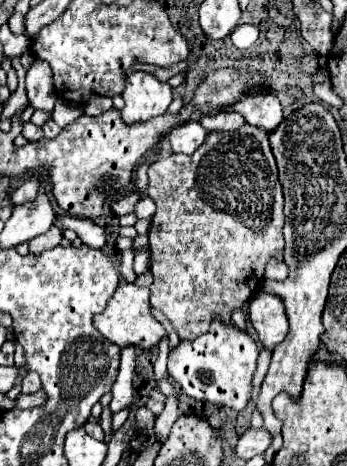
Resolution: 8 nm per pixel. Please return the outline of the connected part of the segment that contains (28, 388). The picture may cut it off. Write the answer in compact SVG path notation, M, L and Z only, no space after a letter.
M29 372L25 378L23 378L23 384L21 384L21 392L23 394L33 394L41 390L41 378L37 372Z

